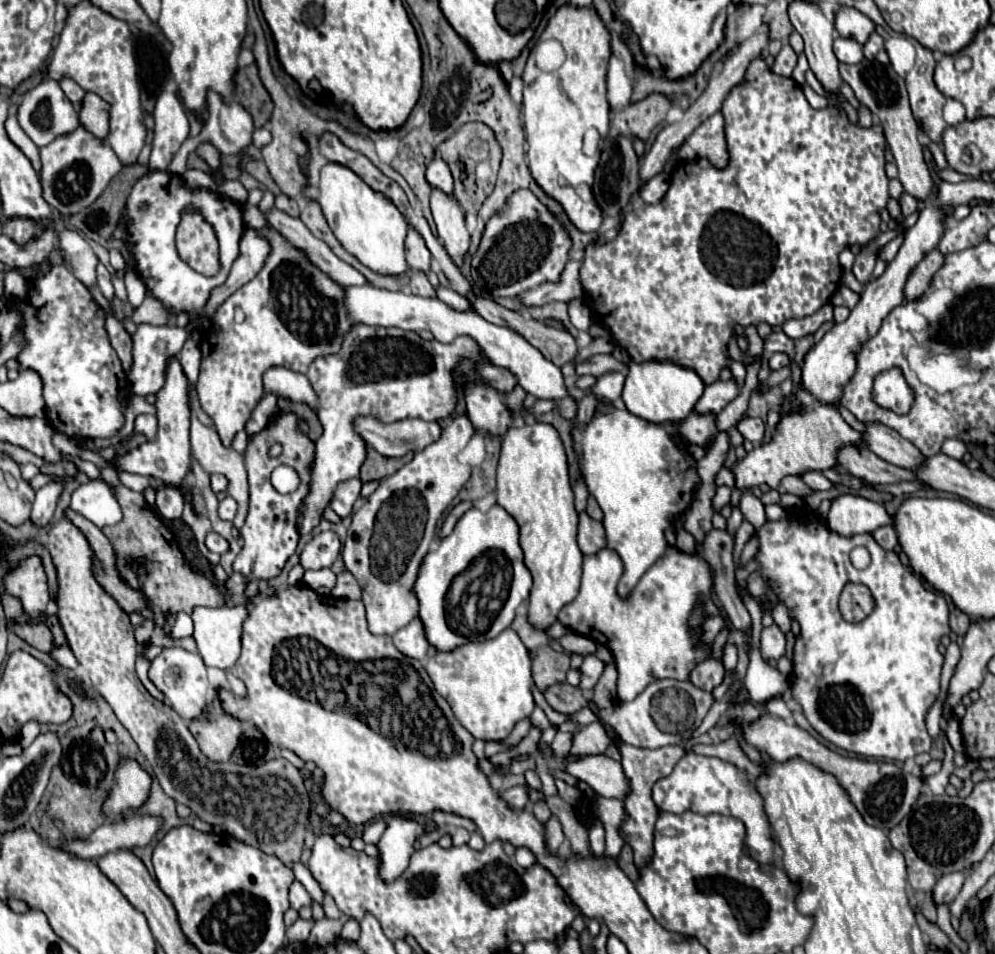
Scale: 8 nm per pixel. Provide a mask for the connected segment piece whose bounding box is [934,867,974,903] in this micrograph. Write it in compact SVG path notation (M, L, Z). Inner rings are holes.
M968 867L968 871L954 871L952 875L942 875L940 881L934 887L934 901L936 903L950 903L960 893L966 877L970 875L974 867Z

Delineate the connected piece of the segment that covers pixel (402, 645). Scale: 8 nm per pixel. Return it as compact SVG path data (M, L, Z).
M420 617L412 619L412 623L402 627L400 631L396 631L392 635L392 639L400 653L404 653L406 657L418 659L418 661L422 661L430 649L428 639L424 639L424 625L420 623Z

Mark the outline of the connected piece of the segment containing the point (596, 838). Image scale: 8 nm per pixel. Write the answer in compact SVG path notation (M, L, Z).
M594 825L590 829L590 847L592 847L594 857L602 857L602 853L604 853L604 829L602 829L602 825Z

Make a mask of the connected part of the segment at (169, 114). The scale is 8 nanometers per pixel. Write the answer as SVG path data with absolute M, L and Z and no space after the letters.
M162 91L156 99L156 109L154 109L154 139L152 139L150 169L168 171L172 155L188 139L188 133L190 133L190 123L180 101L176 99L174 93Z

